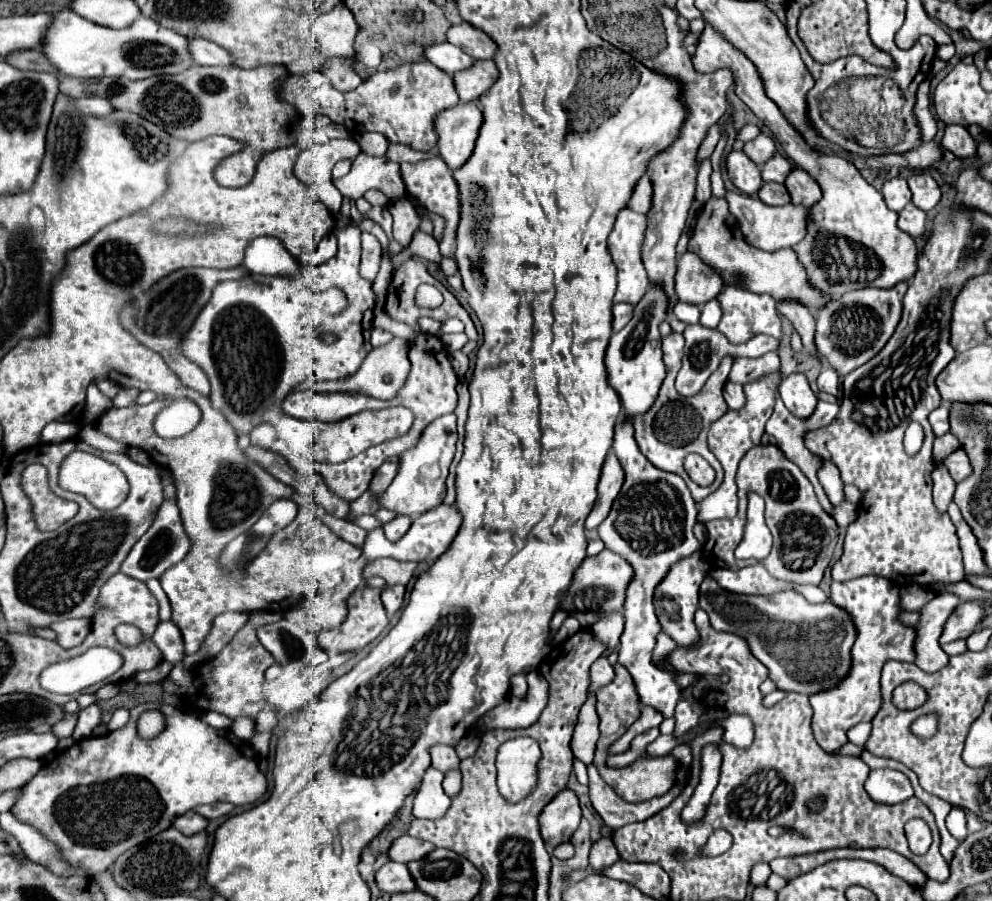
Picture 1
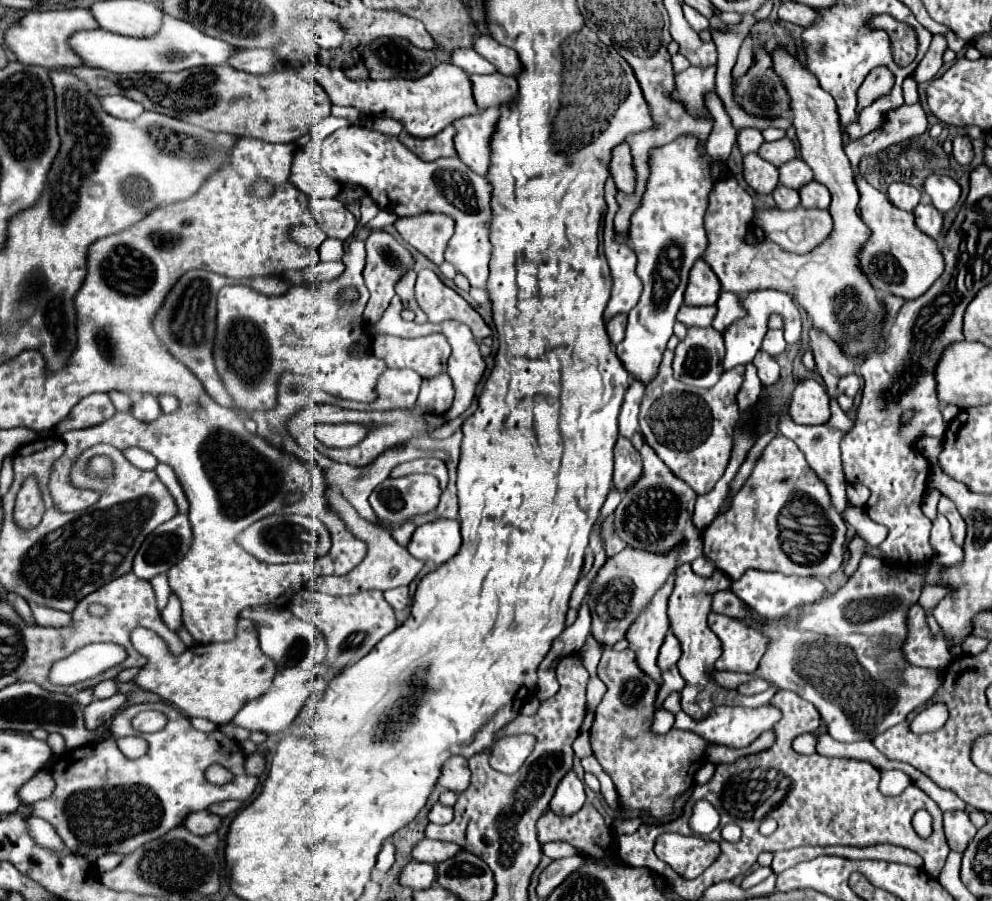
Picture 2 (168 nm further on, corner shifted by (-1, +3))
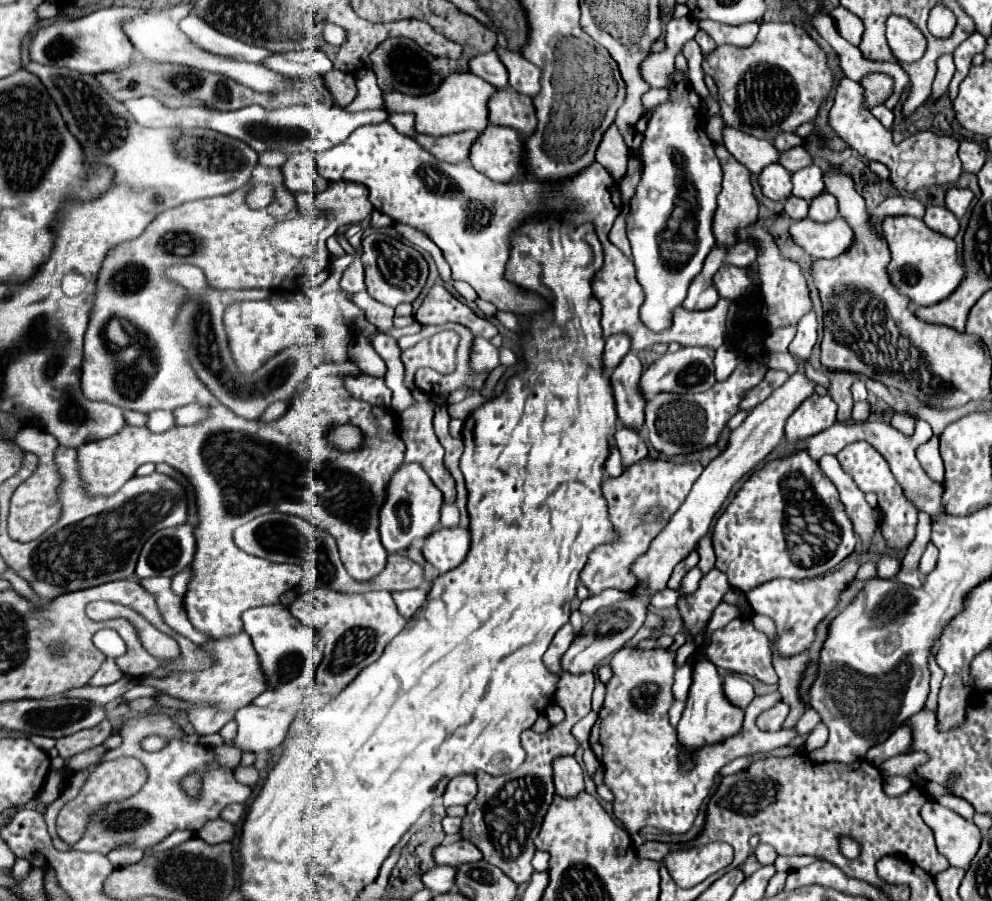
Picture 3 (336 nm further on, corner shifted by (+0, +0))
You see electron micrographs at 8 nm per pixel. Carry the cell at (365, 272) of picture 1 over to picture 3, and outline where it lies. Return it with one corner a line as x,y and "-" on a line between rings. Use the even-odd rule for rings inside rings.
374,229
362,241
362,263
366,269
366,289
368,293
390,307
400,303
412,303
428,281
428,263
420,251
404,245
400,239
390,237
378,229

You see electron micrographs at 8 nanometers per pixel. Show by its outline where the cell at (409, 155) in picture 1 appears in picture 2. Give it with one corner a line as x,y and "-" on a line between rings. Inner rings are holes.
447,126
443,132
439,132
435,138
413,138
407,132
399,134
399,140
411,148
413,154
417,154
423,160
437,160
443,156
455,156
455,148
453,148
453,136
455,136
455,128

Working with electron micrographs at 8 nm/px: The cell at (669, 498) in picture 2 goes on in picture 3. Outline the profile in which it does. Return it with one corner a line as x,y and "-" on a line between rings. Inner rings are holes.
632,351
610,373
610,385
616,401
616,413
622,425
640,429
644,423
646,399
638,393
638,379
642,375
642,363

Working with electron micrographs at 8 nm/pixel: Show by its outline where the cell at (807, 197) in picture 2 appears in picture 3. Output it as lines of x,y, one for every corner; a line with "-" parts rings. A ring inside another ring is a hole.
824,191
820,197
812,199
810,201
810,213
808,213
808,217
812,221
818,221
818,223
834,221
838,217
838,201
836,201
836,197

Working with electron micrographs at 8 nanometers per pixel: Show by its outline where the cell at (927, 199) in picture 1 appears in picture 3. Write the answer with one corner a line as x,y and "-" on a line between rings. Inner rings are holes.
950,187
946,193
946,207
956,213
958,219
964,217
964,213
968,211
970,203
974,199
974,193
970,189
960,189
960,187

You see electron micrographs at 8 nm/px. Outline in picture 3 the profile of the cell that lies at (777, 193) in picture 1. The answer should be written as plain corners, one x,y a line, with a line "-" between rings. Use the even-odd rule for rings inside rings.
790,197
786,203
786,213
794,219
794,221
800,221
800,219
806,219
808,217
808,207
810,203
806,199
800,199
800,197

